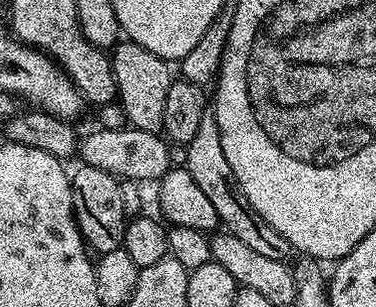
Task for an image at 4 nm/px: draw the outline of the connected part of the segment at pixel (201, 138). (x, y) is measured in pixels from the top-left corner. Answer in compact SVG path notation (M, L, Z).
M208 114L204 122L200 122L200 130L196 130L195 137L190 144L185 145L185 150L184 167L188 174L192 174L196 186L200 186L203 194L212 201L221 227L240 238L240 242L245 242L252 250L257 250L259 254L286 260L292 252L290 243L280 238L280 234L276 234L276 230L272 230L272 226L268 226L268 222L264 222L264 218L260 218L260 214L252 210L248 198L244 198L244 194L238 189L232 166L228 166L228 158L224 158L224 146L220 146L220 126L216 124L216 118L212 114Z

